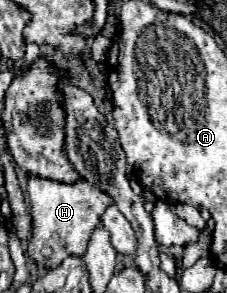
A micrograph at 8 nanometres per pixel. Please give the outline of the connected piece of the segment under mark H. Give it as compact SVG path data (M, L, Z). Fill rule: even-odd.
M30 176L28 178L28 198L30 198L30 216L32 216L32 236L28 242L28 256L42 270L52 270L62 264L68 256L82 258L90 234L100 226L100 216L106 206L112 204L112 198L100 192L86 180L74 184L62 184L54 180L44 180Z

